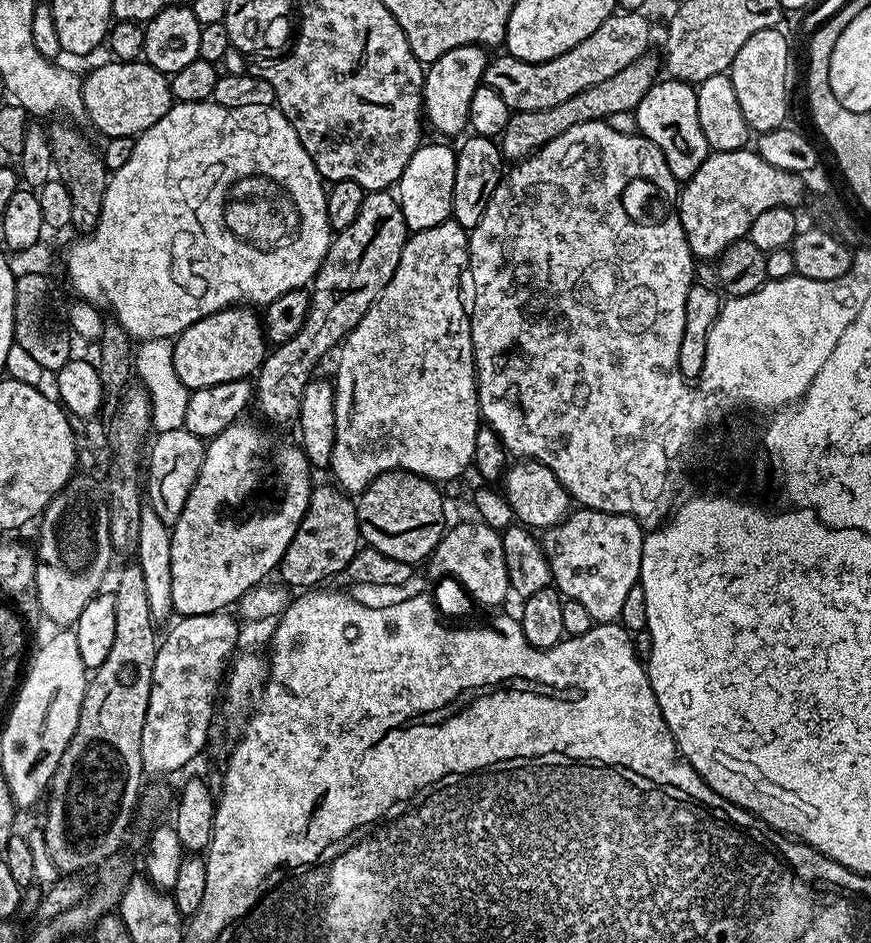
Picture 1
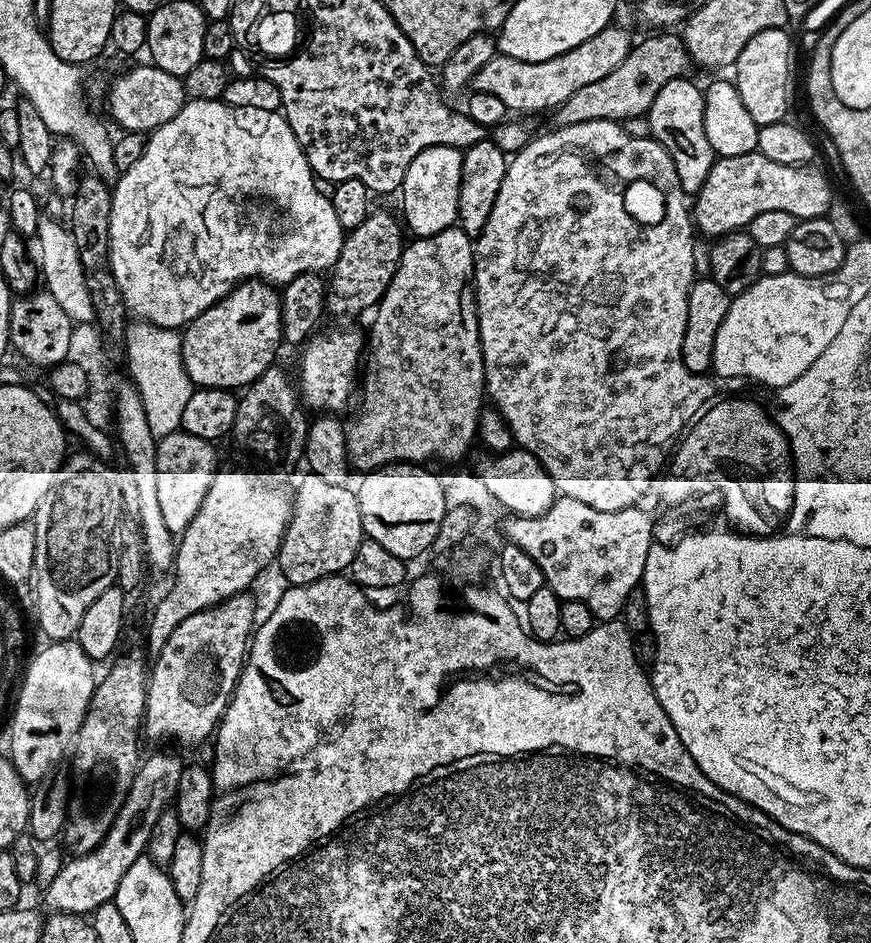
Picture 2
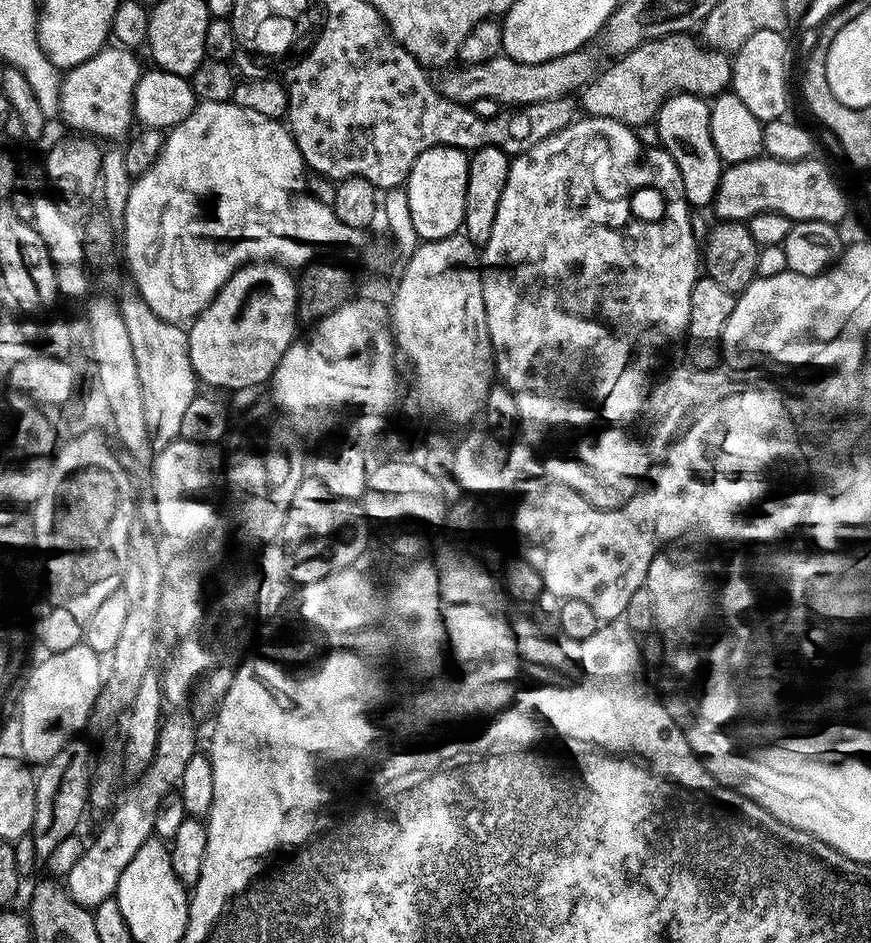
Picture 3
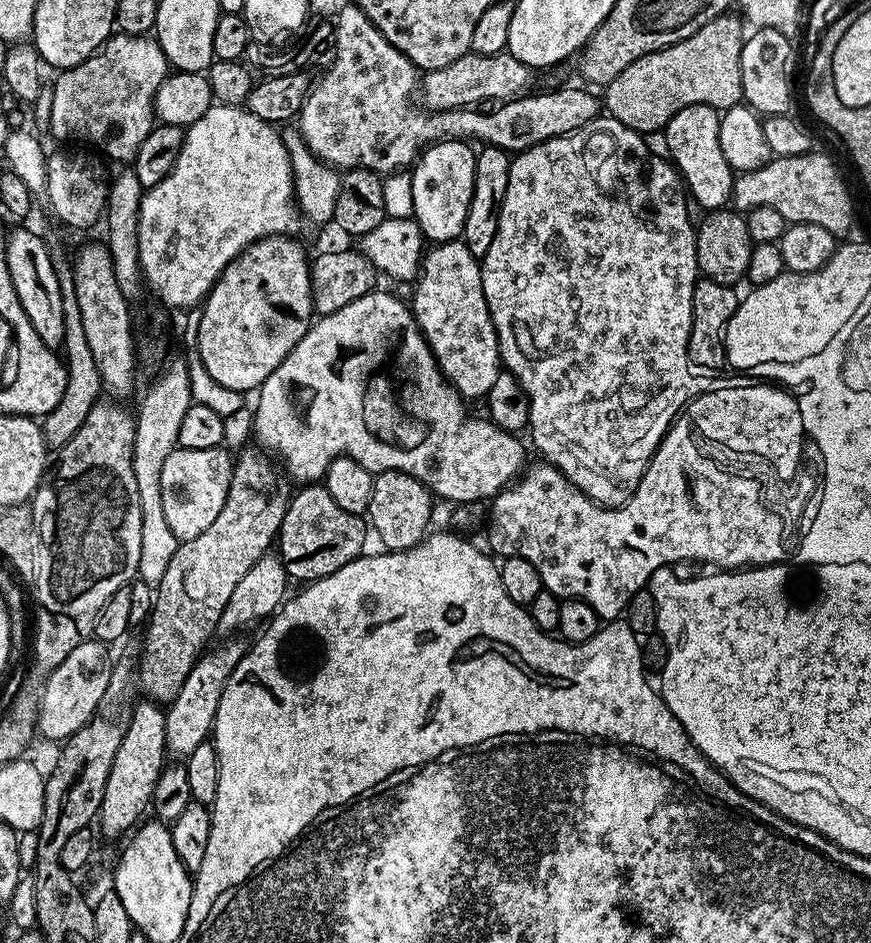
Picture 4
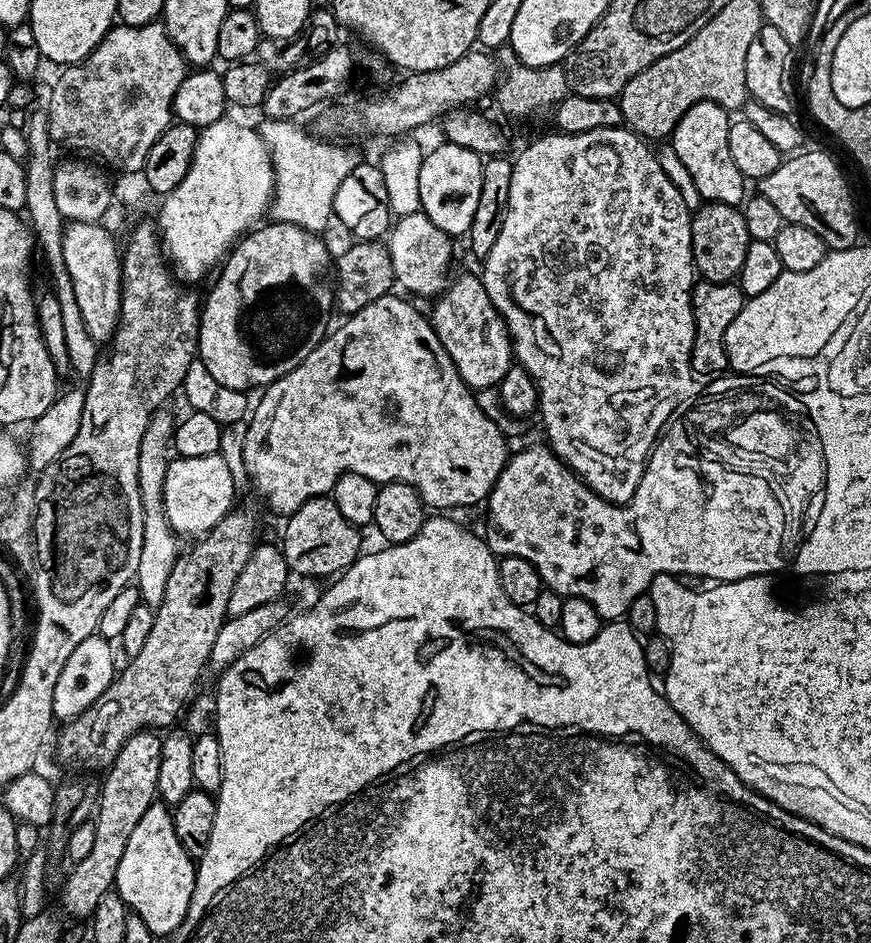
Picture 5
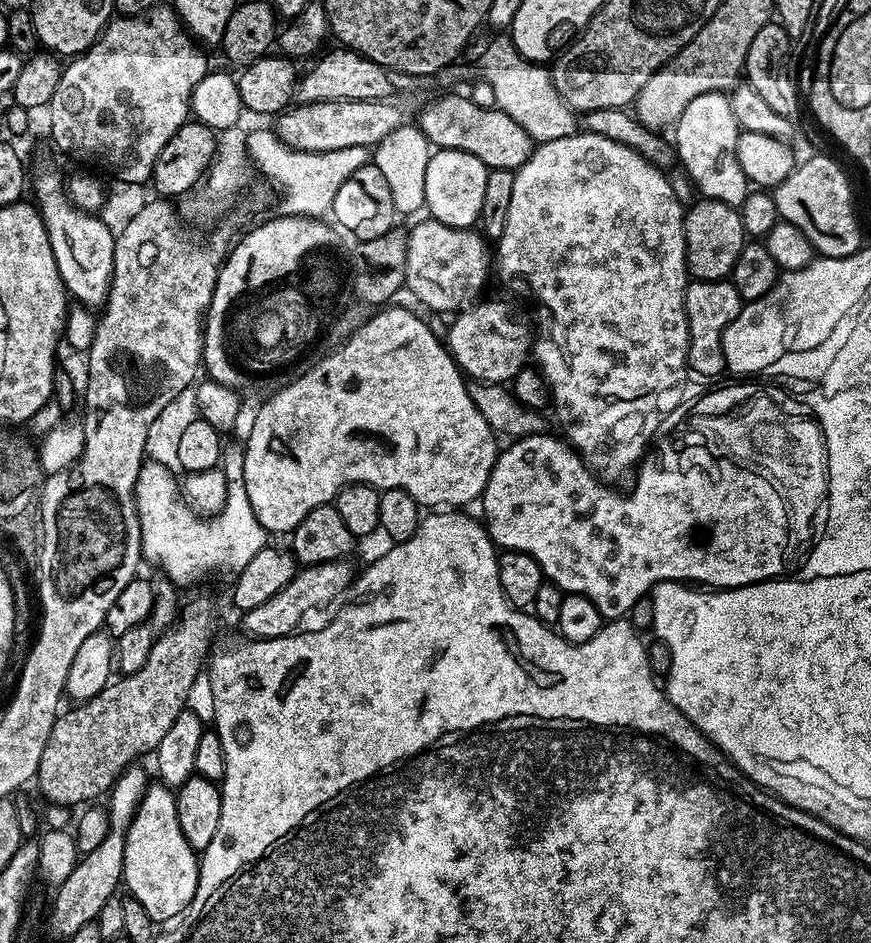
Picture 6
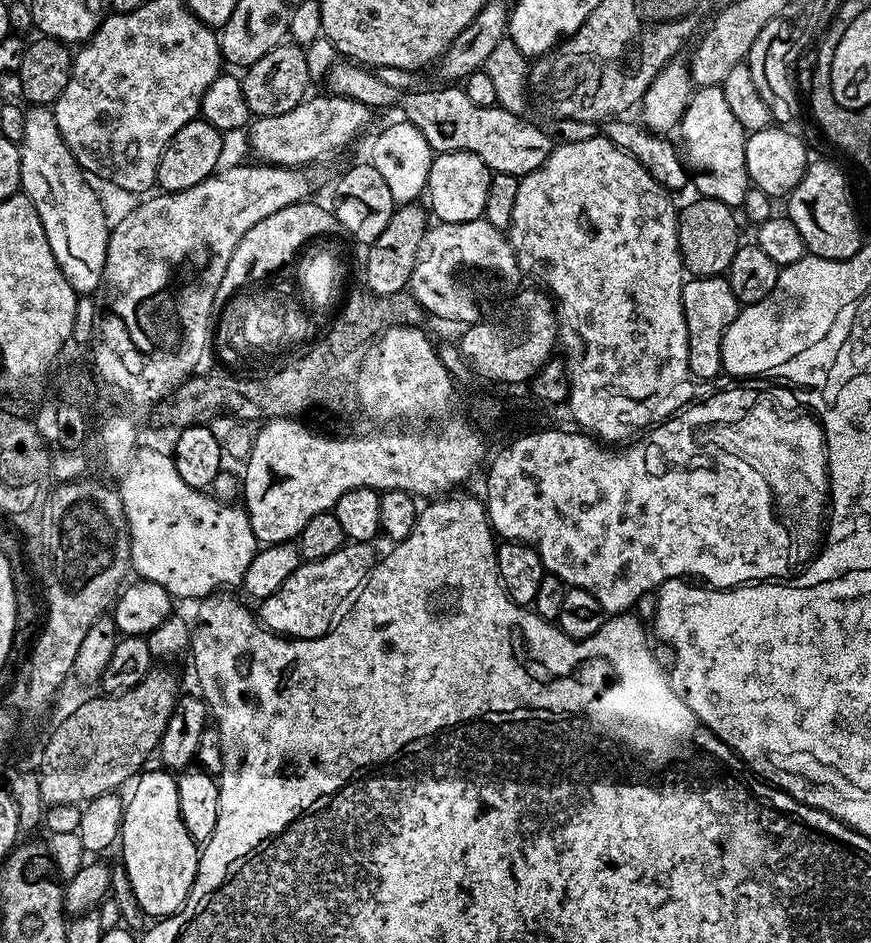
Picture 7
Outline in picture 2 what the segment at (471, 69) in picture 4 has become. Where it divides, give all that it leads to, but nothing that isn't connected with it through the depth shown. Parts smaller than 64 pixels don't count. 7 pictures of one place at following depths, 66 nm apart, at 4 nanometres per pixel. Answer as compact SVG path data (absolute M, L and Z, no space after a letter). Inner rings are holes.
M609 26L598 30L594 38L586 38L574 50L566 50L566 54L558 54L546 62L522 62L518 58L510 58L497 54L474 74L470 85L471 91L482 94L494 94L501 102L506 102L509 113L528 114L524 112L544 112L555 110L570 94L575 94L582 86L590 82L598 82L598 78L606 78L610 70L615 70L626 54L630 54L634 37L624 28Z

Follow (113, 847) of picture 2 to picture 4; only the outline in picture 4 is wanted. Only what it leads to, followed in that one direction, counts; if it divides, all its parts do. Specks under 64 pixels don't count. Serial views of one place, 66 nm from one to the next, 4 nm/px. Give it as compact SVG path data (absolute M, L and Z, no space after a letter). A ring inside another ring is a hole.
M240 638L224 639L228 640L222 641L216 649L213 647L207 654L201 655L190 670L190 674L186 676L186 682L182 682L182 690L178 690L176 697L167 705L165 746L172 756L176 755L173 757L187 758L190 754L194 754L198 745L205 743L213 731L222 690L246 651L246 644L236 640Z

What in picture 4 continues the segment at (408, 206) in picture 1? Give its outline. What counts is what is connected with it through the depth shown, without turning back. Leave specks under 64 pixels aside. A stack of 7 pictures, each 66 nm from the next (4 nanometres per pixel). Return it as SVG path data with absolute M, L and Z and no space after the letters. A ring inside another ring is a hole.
M437 140L420 153L410 172L413 184L412 216L420 224L425 241L447 242L463 233L466 210L470 210L470 198L474 194L475 165L473 145L463 140Z

